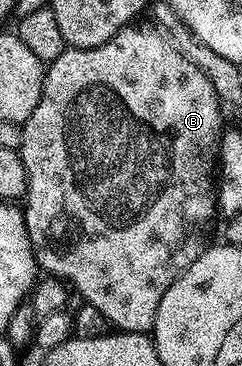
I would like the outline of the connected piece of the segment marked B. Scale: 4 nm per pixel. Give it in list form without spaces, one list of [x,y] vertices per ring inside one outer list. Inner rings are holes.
[[[136,26],[122,28],[114,38],[97,47],[68,47],[57,59],[47,64],[42,97],[38,105],[34,105],[32,116],[22,125],[24,132],[19,153],[22,165],[26,165],[28,178],[28,194],[22,203],[24,224],[32,242],[32,249],[36,252],[37,268],[45,276],[63,281],[73,292],[76,290],[83,302],[94,305],[94,309],[102,313],[105,321],[116,326],[113,328],[117,332],[148,333],[156,320],[158,305],[162,297],[166,297],[166,289],[174,285],[176,278],[187,267],[198,261],[209,242],[208,222],[218,215],[218,195],[214,190],[213,171],[218,163],[220,136],[225,124],[223,125],[224,119],[220,116],[220,98],[214,93],[214,85],[206,81],[206,73],[202,73],[202,69],[198,69],[194,61],[187,59],[167,35],[151,26]]]

